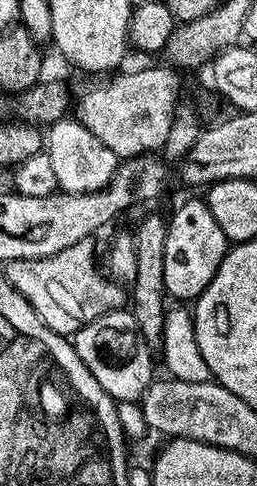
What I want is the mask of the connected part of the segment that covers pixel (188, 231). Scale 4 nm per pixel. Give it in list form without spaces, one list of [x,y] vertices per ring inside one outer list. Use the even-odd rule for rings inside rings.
[[[200,198],[183,204],[173,216],[168,216],[167,222],[166,245],[163,247],[163,285],[166,296],[170,300],[196,300],[227,250],[225,234],[219,225],[215,225],[211,213]]]

